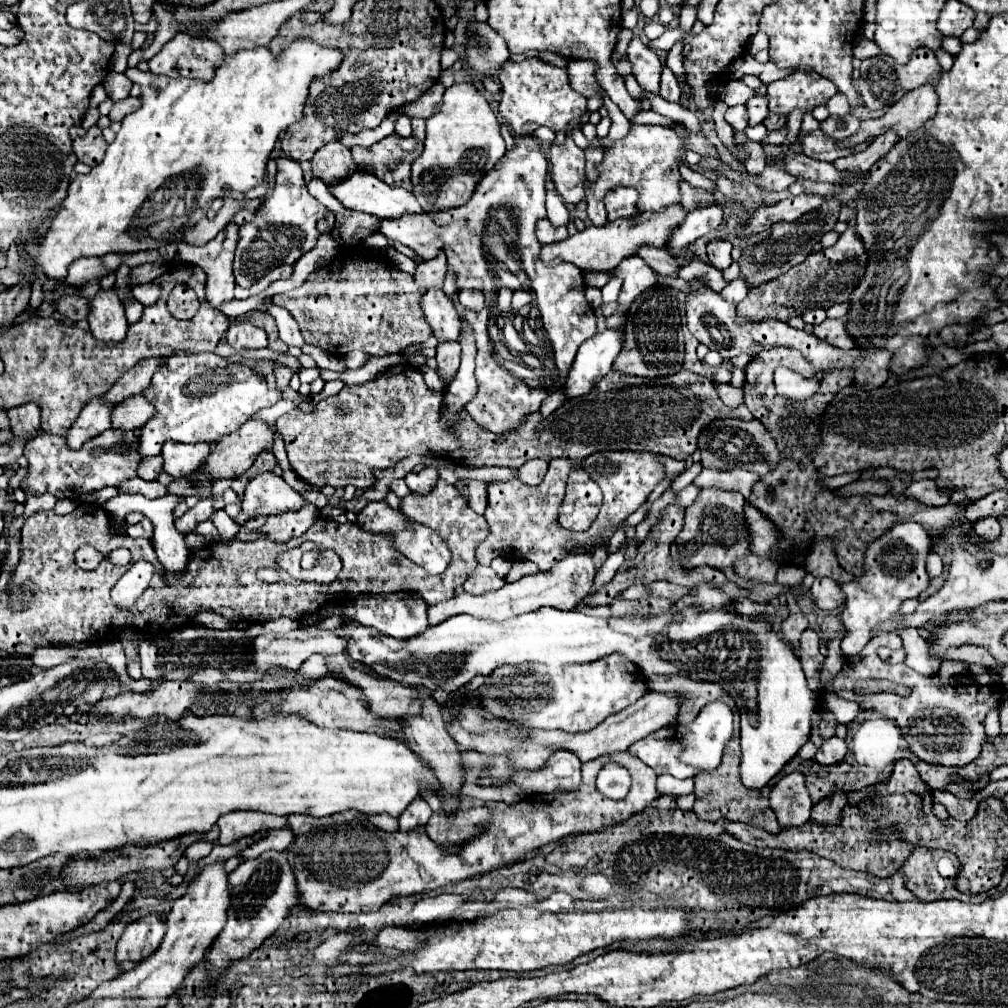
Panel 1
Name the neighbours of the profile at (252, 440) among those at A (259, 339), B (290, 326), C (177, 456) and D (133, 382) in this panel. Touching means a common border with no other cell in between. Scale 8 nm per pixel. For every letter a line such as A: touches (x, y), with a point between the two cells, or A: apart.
A: apart
B: apart
C: touches (208, 457)
D: apart

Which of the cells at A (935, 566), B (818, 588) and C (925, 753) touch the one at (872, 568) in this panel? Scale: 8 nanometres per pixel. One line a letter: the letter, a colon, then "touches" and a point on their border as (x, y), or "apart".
A: touches (926, 567)
B: touches (844, 595)
C: touches (863, 648)

